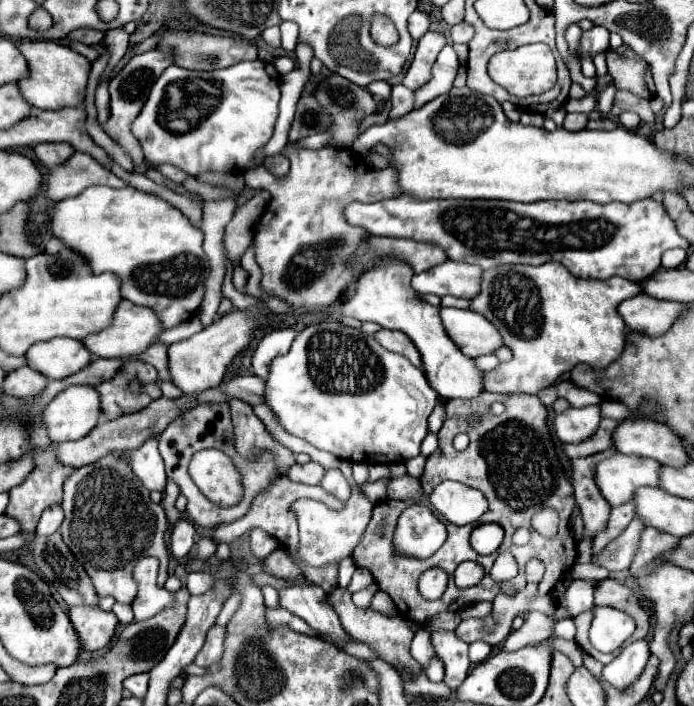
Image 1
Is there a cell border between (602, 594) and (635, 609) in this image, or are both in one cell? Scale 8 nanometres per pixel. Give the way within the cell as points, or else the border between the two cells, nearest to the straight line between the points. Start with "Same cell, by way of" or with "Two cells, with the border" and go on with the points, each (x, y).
Same cell, by way of (619, 604)

